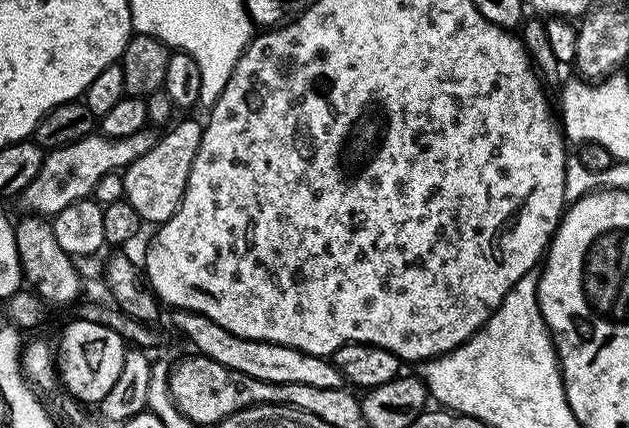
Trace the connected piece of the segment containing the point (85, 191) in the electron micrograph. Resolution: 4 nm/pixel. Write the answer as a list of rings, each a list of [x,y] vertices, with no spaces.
[[[144,129],[137,133],[129,133],[129,137],[109,137],[96,133],[89,137],[81,137],[81,141],[73,141],[73,145],[65,145],[56,151],[44,154],[41,173],[29,181],[29,185],[17,197],[22,209],[28,215],[54,217],[61,209],[69,209],[82,199],[92,198],[97,181],[105,177],[105,173],[124,172],[137,157],[149,153],[153,145],[157,145],[160,132],[155,129]]]

